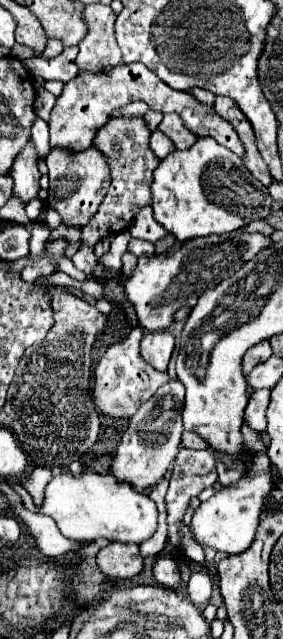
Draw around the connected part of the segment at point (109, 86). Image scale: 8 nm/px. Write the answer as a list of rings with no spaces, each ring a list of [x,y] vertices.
[[[142,63],[120,65],[118,69],[110,69],[110,73],[80,73],[78,77],[68,81],[50,113],[50,121],[48,121],[50,151],[52,149],[64,149],[70,153],[86,151],[92,145],[94,133],[98,131],[98,127],[102,127],[110,119],[112,111],[134,99],[144,101],[150,109],[160,111],[160,113],[178,113],[184,125],[194,135],[212,137],[220,145],[234,151],[238,157],[244,157],[244,149],[242,149],[242,143],[238,141],[238,135],[234,133],[234,127],[228,121],[222,121],[218,113],[214,113],[214,107],[194,101],[190,93],[170,89],[164,81],[158,81],[158,75],[154,75]]]

